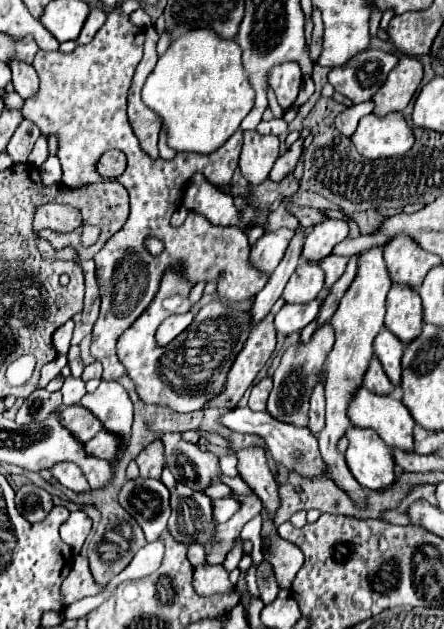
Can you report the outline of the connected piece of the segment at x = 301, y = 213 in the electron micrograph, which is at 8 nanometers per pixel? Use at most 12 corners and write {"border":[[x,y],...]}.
{"border":[[289,204],[287,210],[303,228],[325,220],[321,210],[299,208]]}

